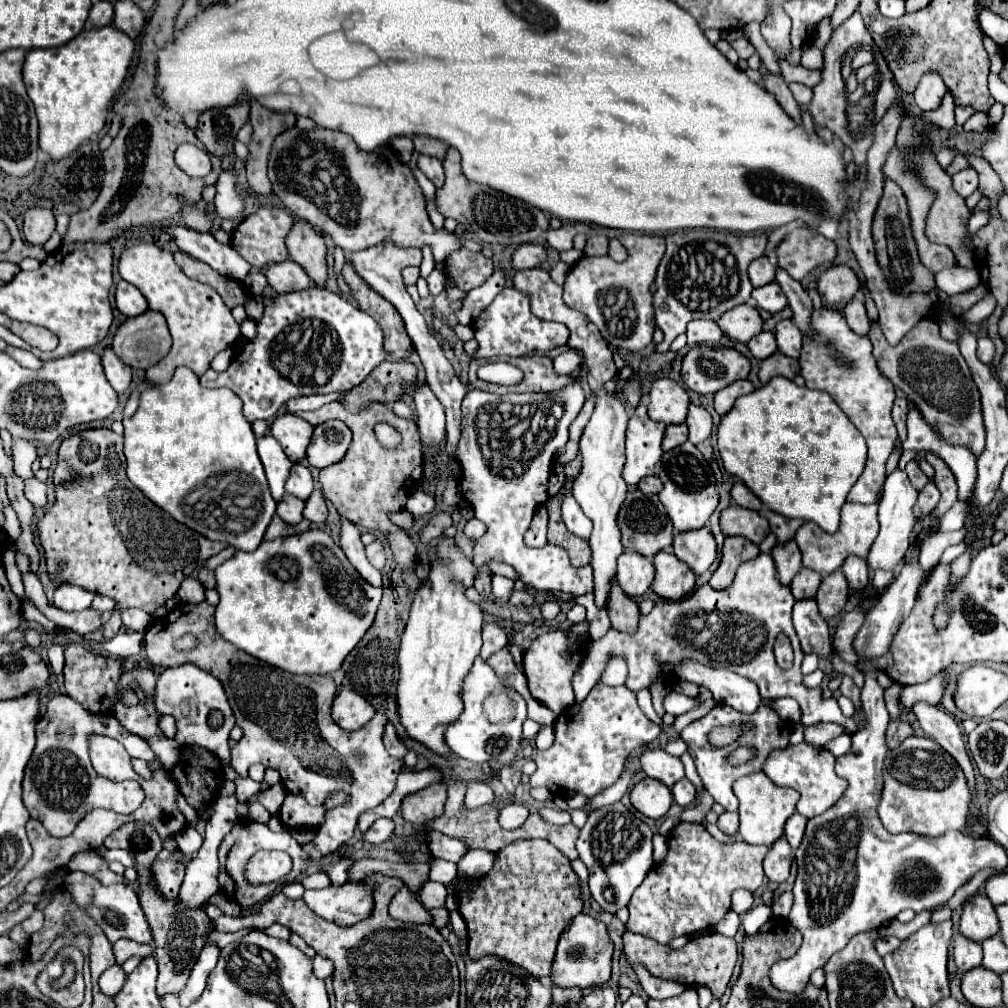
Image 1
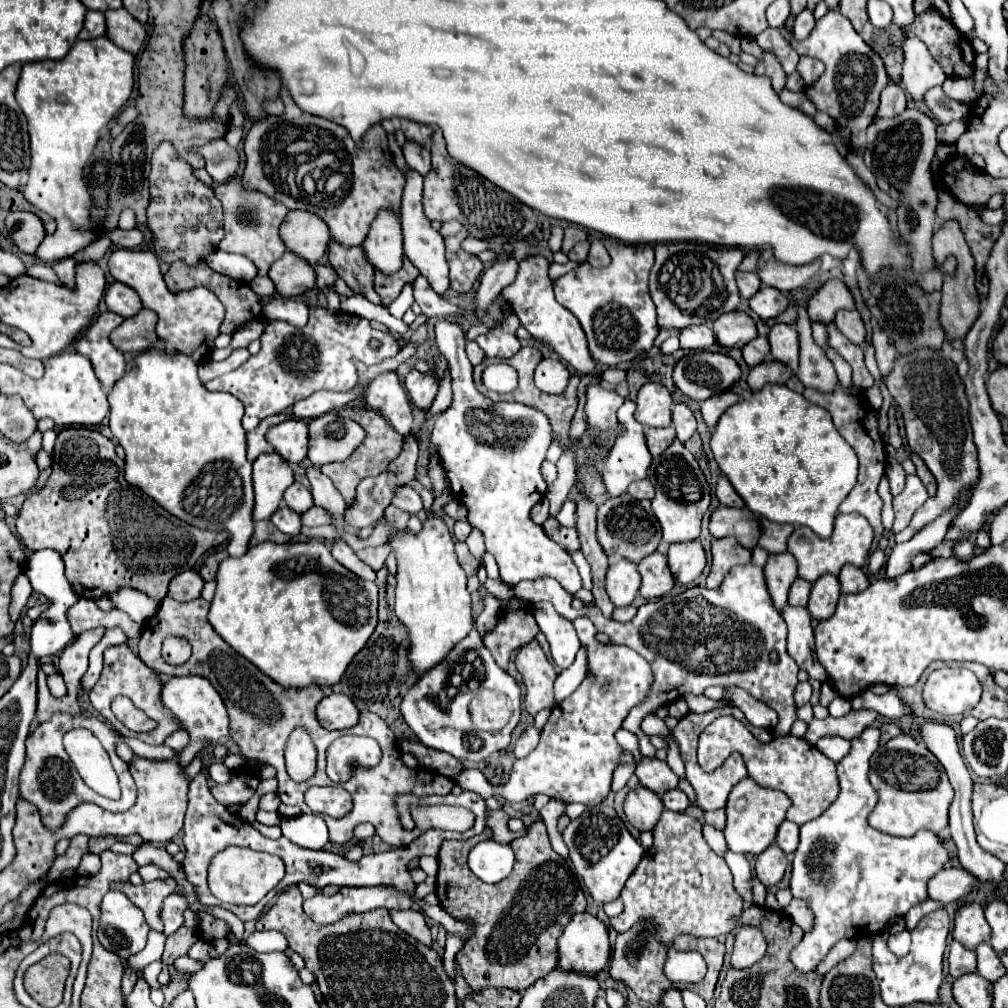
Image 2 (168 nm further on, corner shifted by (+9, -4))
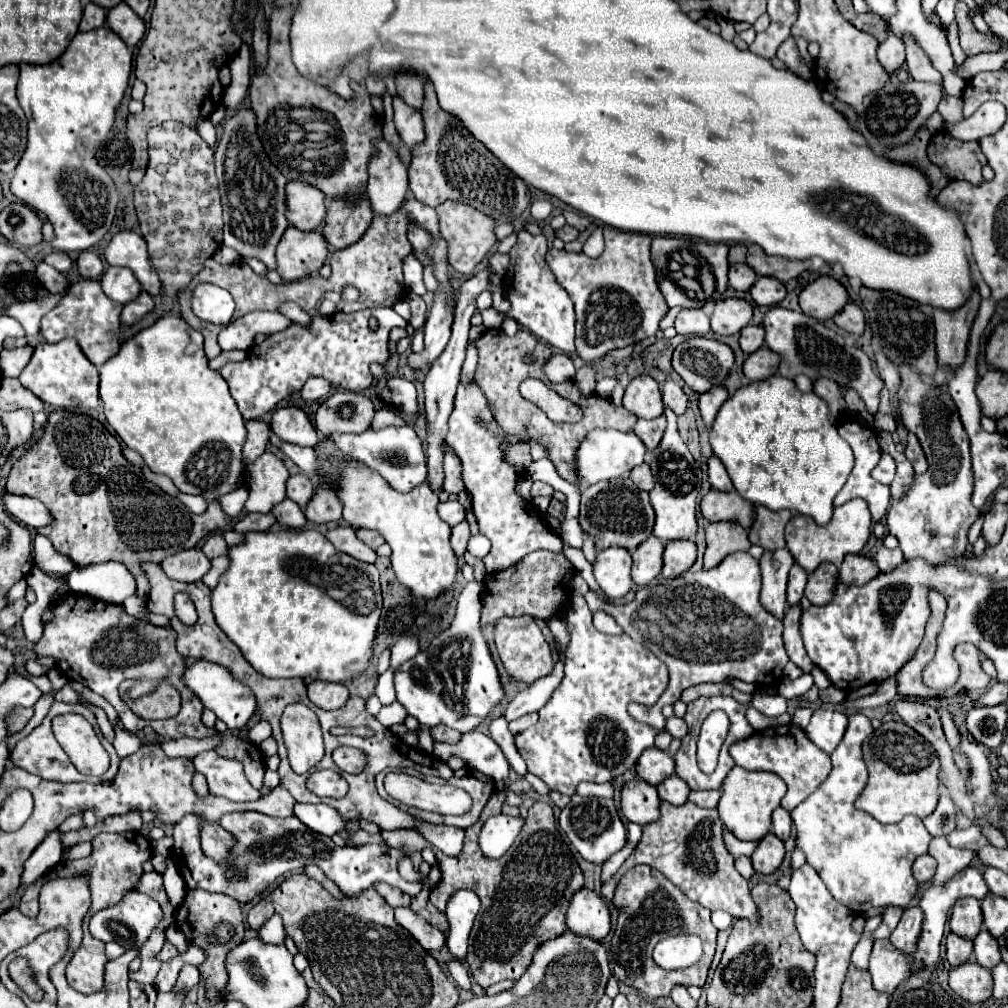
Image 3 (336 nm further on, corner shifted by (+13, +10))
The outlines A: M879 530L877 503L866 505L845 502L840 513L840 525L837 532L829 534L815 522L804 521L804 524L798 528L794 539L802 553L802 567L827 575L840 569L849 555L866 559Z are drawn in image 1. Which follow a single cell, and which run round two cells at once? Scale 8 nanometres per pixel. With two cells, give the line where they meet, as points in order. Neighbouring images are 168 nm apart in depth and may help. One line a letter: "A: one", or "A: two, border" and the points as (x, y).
A: one

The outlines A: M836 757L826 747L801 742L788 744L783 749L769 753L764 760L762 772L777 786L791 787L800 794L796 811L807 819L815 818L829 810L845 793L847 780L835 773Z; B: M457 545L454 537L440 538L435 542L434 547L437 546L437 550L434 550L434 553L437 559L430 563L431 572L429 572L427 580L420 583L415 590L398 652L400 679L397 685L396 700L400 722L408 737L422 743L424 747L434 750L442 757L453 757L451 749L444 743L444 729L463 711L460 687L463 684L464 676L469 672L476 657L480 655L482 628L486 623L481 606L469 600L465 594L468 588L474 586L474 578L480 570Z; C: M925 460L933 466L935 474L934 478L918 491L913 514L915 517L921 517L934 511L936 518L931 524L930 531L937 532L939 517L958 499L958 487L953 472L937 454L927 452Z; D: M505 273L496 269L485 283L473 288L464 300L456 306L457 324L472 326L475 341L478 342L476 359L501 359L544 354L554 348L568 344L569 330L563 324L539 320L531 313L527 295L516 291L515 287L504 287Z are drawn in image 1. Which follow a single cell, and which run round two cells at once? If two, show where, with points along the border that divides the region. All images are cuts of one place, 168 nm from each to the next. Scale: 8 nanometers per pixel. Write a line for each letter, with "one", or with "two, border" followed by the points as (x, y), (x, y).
A: one
B: one
C: two, border (931, 481), (935, 484), (939, 493), (938, 502), (934, 510)
D: two, border (503, 286), (488, 306), (472, 325)

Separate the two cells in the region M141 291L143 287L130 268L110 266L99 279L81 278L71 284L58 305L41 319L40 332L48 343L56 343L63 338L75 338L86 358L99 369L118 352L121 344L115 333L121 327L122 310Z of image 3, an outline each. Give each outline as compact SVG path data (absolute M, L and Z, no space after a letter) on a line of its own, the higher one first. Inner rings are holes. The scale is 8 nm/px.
M110 266L103 271L99 279L104 294L123 305L135 300L143 291L140 281L130 268Z
M81 278L70 289L58 305L41 319L41 334L48 343L56 343L63 338L75 338L86 358L97 367L113 358L121 346L115 337L121 327L120 316L124 305L114 302L102 291L100 279Z

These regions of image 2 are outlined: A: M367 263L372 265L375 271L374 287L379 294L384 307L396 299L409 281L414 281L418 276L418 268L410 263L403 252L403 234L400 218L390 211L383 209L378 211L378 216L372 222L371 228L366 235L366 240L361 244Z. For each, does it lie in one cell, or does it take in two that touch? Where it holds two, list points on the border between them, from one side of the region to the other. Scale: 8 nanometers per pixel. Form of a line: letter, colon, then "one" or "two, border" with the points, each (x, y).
A: two, border (404, 256), (401, 267), (396, 271), (388, 275), (375, 272)

